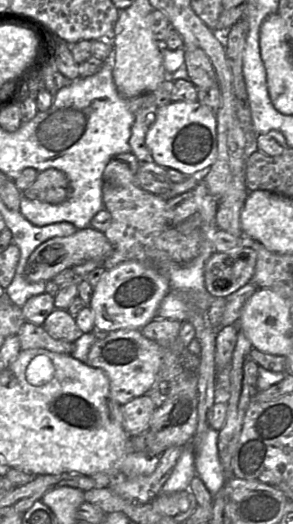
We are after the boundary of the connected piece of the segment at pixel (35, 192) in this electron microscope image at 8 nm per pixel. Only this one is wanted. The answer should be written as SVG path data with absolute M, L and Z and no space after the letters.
M48 168L39 171L34 182L22 192L30 200L60 204L71 195L71 185L63 171Z

